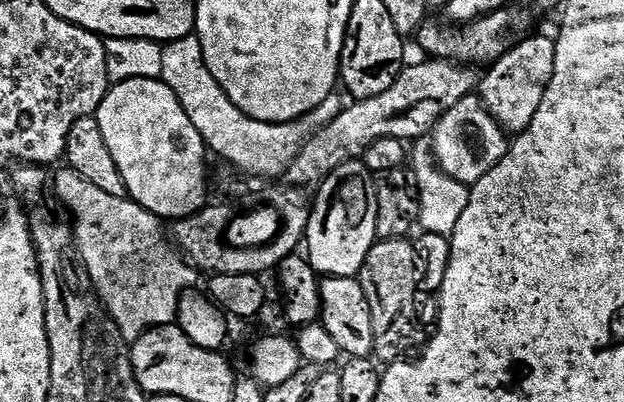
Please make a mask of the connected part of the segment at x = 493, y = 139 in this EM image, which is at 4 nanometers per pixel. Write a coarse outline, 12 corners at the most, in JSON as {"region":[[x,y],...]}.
{"region":[[469,94],[431,131],[437,167],[472,188],[509,150]]}

